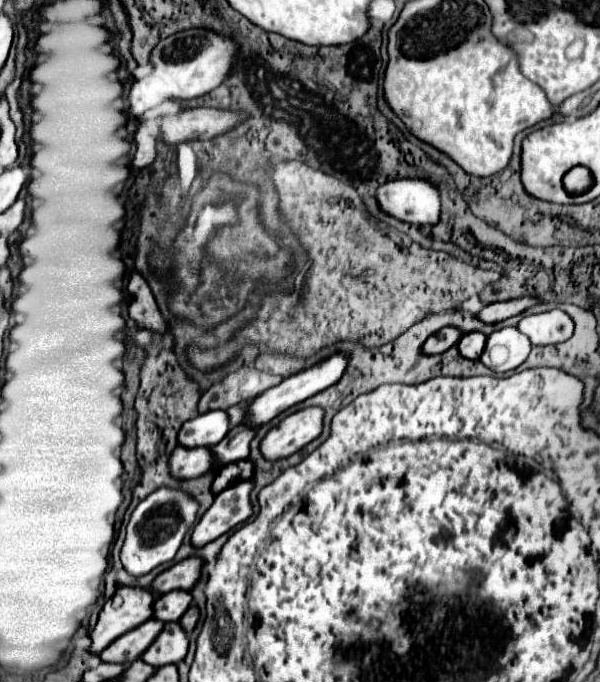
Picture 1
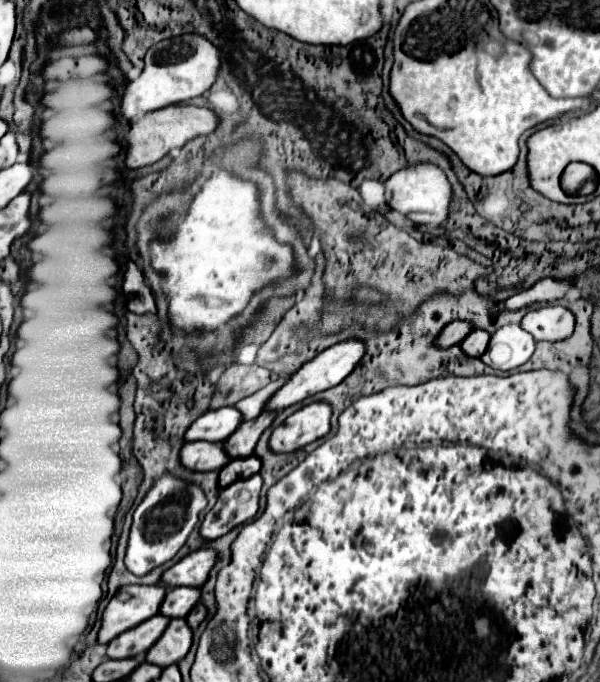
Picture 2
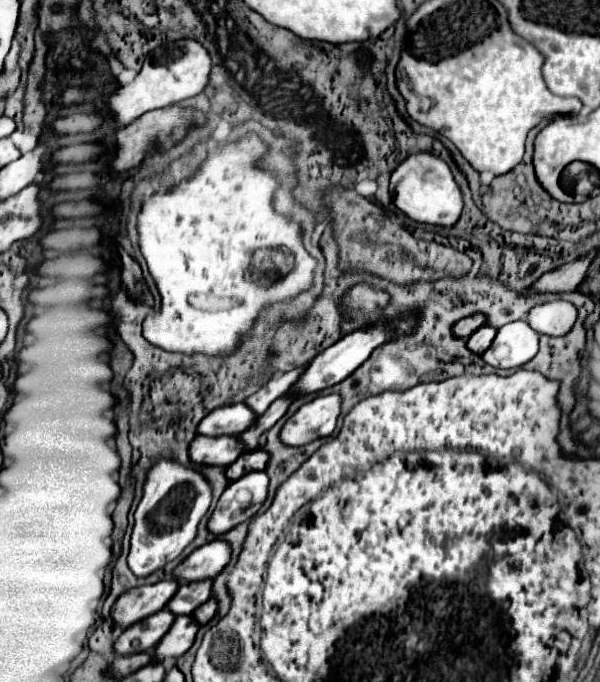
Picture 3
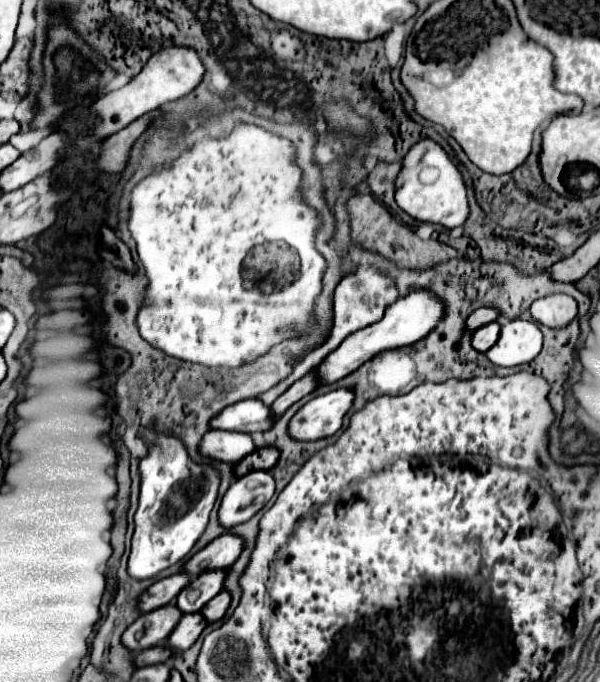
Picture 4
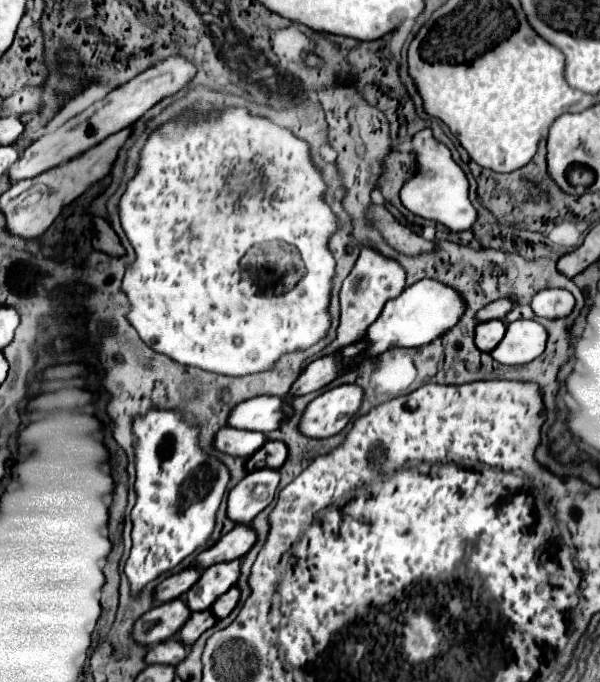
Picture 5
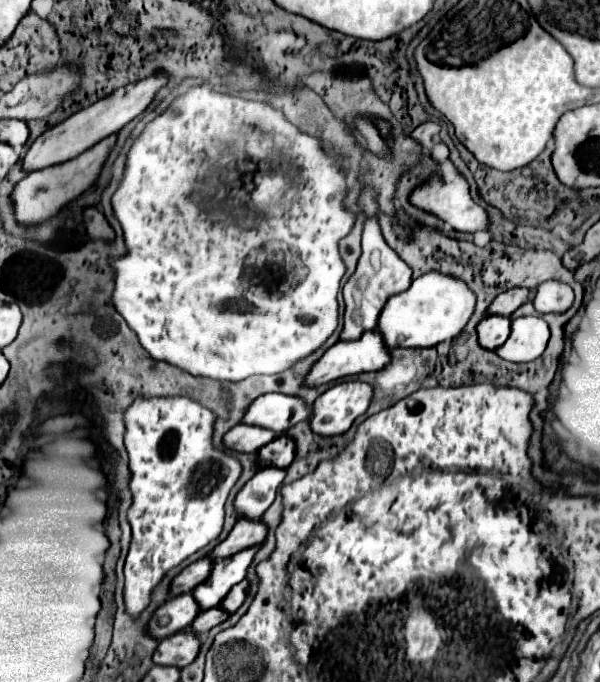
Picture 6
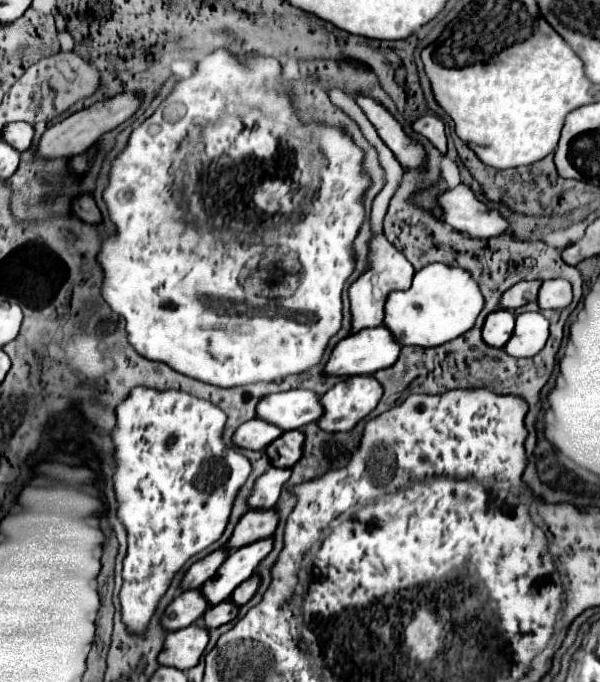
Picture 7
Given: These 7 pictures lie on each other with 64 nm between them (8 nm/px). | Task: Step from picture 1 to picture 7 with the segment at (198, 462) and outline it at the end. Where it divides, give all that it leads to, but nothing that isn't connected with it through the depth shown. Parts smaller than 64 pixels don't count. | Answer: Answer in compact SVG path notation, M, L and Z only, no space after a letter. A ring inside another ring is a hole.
M250 420L244 422L236 434L234 434L234 442L240 448L248 448L248 450L264 450L268 444L272 444L278 436L282 436L282 430L266 420Z

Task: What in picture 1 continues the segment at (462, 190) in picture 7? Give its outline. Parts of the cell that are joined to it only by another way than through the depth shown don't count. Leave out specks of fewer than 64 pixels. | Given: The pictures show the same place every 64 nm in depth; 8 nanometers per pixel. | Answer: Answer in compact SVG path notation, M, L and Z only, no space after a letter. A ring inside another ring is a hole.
M396 178L378 188L378 204L390 216L424 226L438 224L442 196L438 184L428 178Z

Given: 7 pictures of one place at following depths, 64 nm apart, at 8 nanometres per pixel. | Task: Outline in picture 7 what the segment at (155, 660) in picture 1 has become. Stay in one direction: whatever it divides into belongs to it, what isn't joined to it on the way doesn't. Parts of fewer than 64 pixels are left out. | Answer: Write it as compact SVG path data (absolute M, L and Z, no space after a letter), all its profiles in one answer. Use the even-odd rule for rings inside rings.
M224 600L216 606L212 606L204 614L204 624L206 624L206 628L218 628L218 626L234 620L236 616L238 616L238 606L232 600Z

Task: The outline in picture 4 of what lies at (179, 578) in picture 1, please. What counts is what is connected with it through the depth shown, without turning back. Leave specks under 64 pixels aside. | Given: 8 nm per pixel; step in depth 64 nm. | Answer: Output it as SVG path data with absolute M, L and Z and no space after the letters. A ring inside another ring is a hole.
M226 532L222 536L218 536L216 540L212 540L206 548L202 548L198 554L194 554L184 570L190 576L198 576L204 570L212 570L212 568L228 568L232 566L238 556L244 550L244 538L234 534L234 532Z

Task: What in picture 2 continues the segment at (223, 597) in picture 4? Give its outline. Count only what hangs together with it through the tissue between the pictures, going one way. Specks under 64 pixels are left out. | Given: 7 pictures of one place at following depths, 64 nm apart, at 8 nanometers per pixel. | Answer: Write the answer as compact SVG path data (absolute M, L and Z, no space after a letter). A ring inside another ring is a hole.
M196 604L196 608L192 608L192 612L186 618L188 624L190 624L190 628L198 628L200 622L206 618L206 614L208 614L208 608L204 604Z

